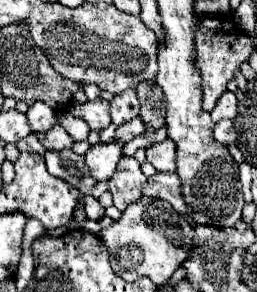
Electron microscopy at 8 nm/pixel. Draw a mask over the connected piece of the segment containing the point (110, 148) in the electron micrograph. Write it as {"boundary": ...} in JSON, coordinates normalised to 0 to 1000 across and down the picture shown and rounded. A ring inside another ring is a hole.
{"boundary":[[[381,490],[358,497],[335,524],[335,565],[374,620],[420,620],[451,586],[451,565],[475,538],[475,497],[436,490]]]}

